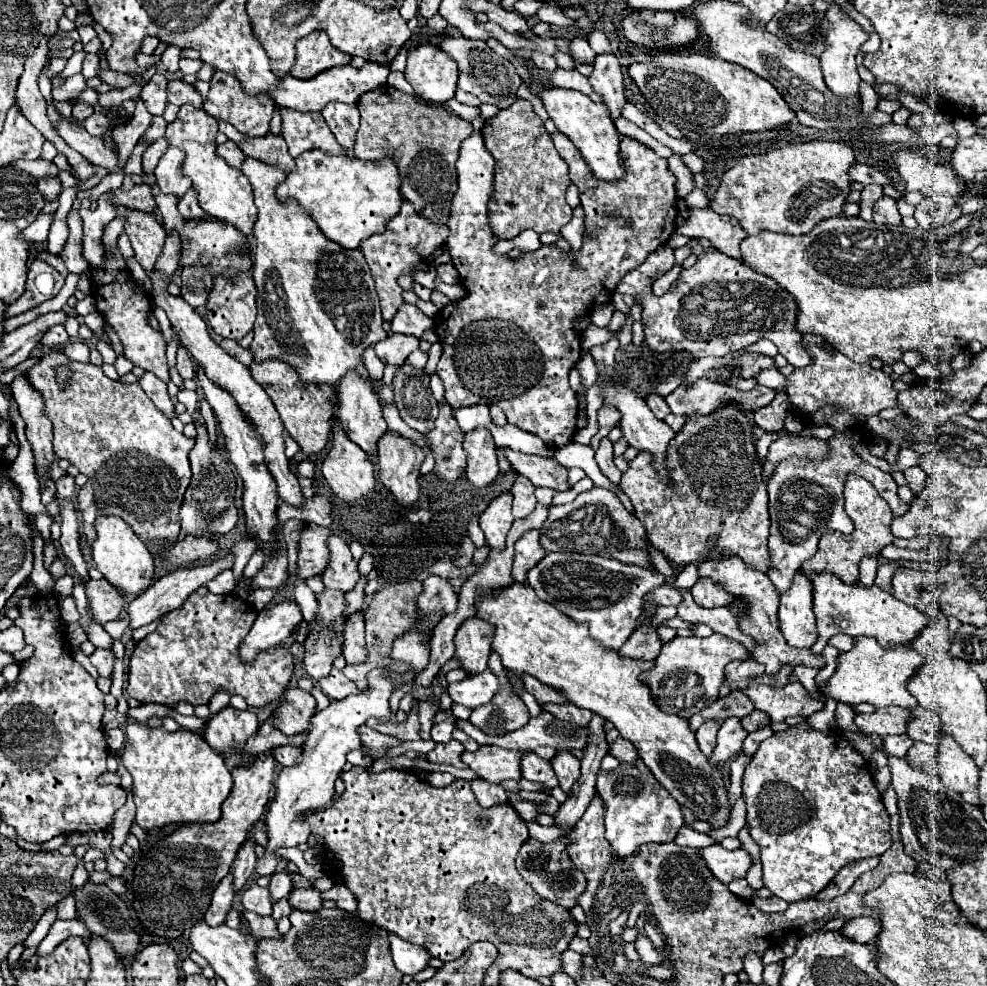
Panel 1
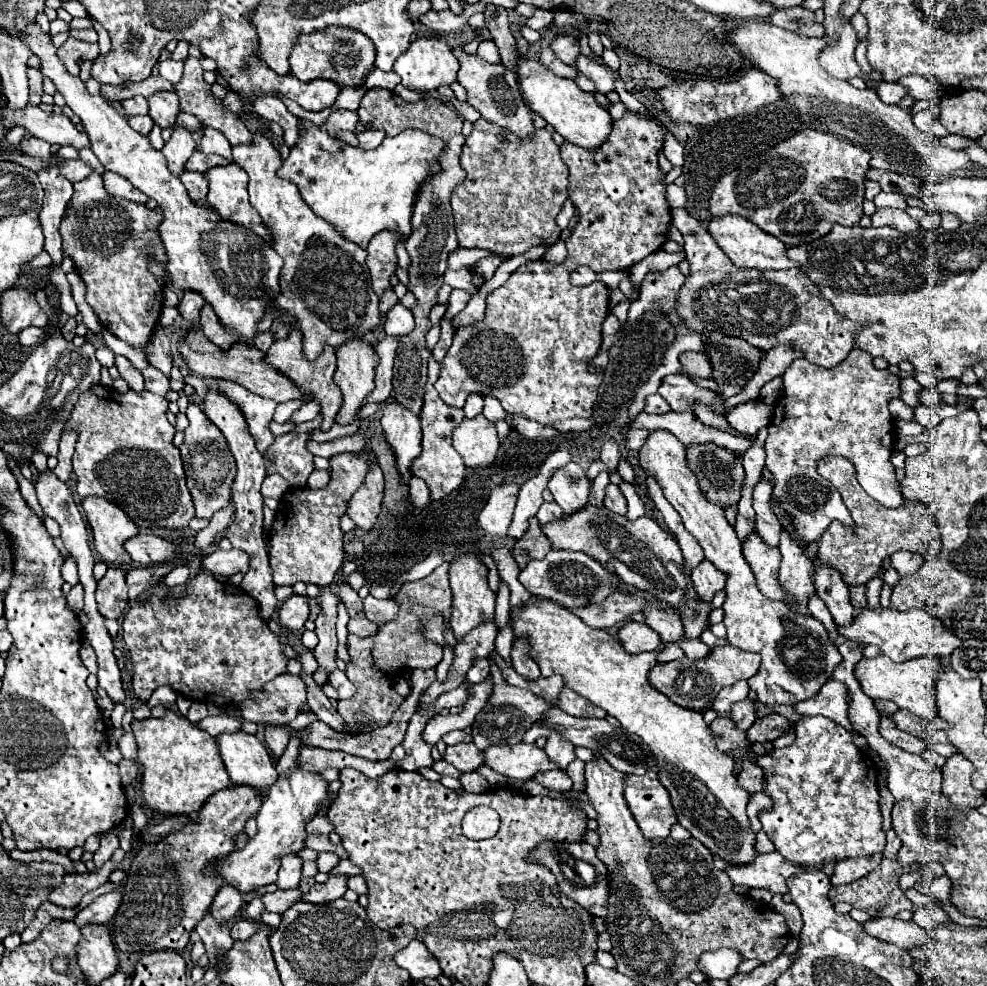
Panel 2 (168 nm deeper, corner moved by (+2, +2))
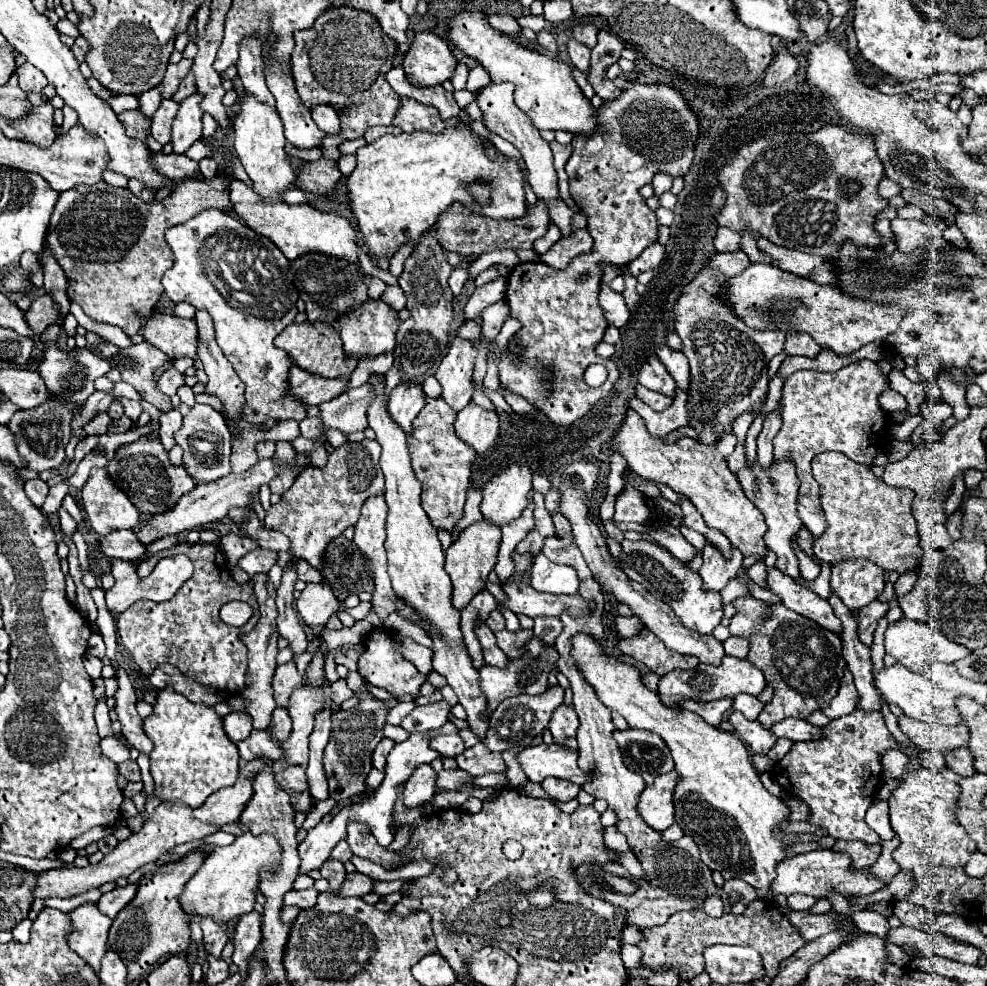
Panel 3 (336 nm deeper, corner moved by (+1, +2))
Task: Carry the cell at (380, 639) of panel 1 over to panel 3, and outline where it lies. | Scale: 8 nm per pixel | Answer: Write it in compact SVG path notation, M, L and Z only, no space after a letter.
M360 691L354 713L342 711L342 709L332 713L332 733L330 733L330 741L324 749L324 769L326 769L326 777L328 777L328 785L330 785L330 795L336 801L348 801L366 789L364 779L366 779L368 771L372 769L370 757L374 751L374 745L378 745L378 741L384 735L388 711L390 709L388 709L386 701L376 699L368 691Z

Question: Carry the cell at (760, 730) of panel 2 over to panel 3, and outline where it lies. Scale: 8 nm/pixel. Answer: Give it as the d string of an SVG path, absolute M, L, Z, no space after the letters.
M804 719L778 721L778 723L774 723L774 727L770 731L776 737L786 737L790 741L814 741L814 739L822 737L820 727L814 727L814 725L806 723Z

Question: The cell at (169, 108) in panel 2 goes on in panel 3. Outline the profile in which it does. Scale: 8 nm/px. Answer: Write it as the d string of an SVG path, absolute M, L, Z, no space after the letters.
M162 99L160 103L160 109L154 113L152 117L152 137L158 141L158 143L168 143L170 141L170 133L172 133L172 123L174 123L174 117L180 109L180 103L172 101L172 99Z

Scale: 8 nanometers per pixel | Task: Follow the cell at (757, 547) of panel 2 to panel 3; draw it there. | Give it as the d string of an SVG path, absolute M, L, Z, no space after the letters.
M778 567L766 569L766 587L776 593L782 599L782 605L786 605L788 609L816 621L824 629L832 629L834 633L838 633L840 621L832 613L830 603L812 593L808 587L786 577Z

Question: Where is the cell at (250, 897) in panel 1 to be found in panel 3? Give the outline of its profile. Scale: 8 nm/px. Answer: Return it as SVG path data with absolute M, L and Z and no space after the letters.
M314 887L312 889L304 889L304 891L292 889L290 893L284 895L284 907L296 905L300 909L310 909L310 907L316 905L316 897L318 897L318 891Z

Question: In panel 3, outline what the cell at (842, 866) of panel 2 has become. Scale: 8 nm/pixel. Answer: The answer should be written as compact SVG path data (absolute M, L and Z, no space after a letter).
M836 841L836 845L832 847L838 853L846 853L852 859L852 869L854 871L862 871L868 869L870 865L874 865L874 861L880 855L880 845L866 845L862 841Z

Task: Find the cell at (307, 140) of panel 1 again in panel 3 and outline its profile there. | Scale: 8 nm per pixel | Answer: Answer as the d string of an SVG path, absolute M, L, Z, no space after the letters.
M248 37L240 45L240 59L238 59L238 77L242 79L244 91L258 101L274 107L274 95L268 91L264 81L264 69L262 69L262 47L254 37Z

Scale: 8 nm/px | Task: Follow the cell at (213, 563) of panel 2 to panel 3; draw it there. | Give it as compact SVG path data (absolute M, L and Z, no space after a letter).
M254 549L254 551L250 551L248 555L244 555L244 557L236 563L236 567L244 569L248 575L254 575L254 573L268 573L274 563L276 563L276 553L274 553L274 551Z

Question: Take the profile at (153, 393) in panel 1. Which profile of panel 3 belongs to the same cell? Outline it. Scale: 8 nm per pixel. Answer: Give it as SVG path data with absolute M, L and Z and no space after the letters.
M170 367L170 369L162 371L162 375L158 377L156 383L158 383L158 389L160 389L162 393L166 393L166 395L174 395L176 389L178 389L180 385L184 385L184 375L178 373L174 367Z

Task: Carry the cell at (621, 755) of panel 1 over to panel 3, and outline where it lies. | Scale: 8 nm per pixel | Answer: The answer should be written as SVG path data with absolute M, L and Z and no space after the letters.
M616 729L612 735L620 745L626 767L642 775L648 785L654 777L674 769L670 749L666 749L666 743L656 733L642 729Z

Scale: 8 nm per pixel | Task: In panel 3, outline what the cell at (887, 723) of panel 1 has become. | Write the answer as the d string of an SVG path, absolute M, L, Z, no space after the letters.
M906 715L898 717L898 725L900 725L902 733L906 733L912 739L912 743L922 749L946 753L948 749L966 747L966 741L968 741L966 725L954 725L954 727L938 725L938 723L928 725L928 723L914 721Z

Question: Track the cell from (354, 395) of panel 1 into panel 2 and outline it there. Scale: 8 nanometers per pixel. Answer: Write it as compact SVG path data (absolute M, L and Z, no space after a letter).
M367 339L347 341L337 349L335 381L343 391L343 405L337 413L337 423L353 423L361 411L363 399L373 391L377 353Z

